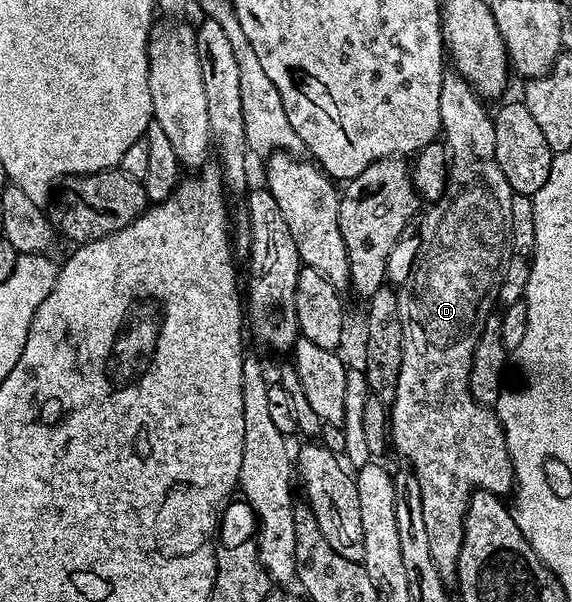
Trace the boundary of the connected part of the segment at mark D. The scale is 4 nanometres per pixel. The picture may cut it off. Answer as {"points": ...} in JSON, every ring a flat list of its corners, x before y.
{"points":[[455,72,445,73,442,80,442,96,438,100,440,109,440,134,442,141,448,151,448,184,446,193,439,200,431,203,423,211,420,221,420,247,418,248,417,258,410,268,410,274,404,283,396,290,398,300,398,316,402,320,402,372,398,372,398,388,394,400,390,403,390,442,402,457,405,458,413,476,418,480,418,492,422,492,422,517,426,524,426,533,430,535,430,556,434,556,434,564,438,572,444,577,445,583,452,584,456,579,456,565,462,552,462,540,464,539,464,517,468,511,468,502,472,499,473,493,477,490,485,490,491,494,501,496,511,495,514,490,514,471,510,452,506,448,506,436,504,435,504,425,496,417,496,411,492,408,485,408,480,403,475,402,472,393,468,390,468,377,472,367,472,357,474,348,478,344,480,334,484,331,485,322,489,321,492,310,492,301,495,303,498,298,498,288,504,279,504,263,508,260,510,253,510,239,512,237,512,189,502,176,502,168,498,168,498,160,494,156,494,118,486,107,485,99,472,91,472,85,463,78,461,74]]}

